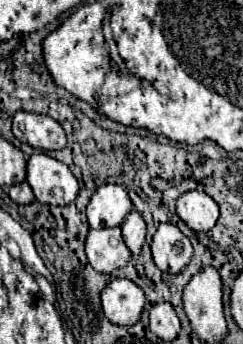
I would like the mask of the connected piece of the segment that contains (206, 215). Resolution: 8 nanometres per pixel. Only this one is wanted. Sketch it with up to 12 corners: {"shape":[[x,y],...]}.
{"shape":[[202,191],[182,193],[176,213],[192,231],[210,231],[220,215]]}

